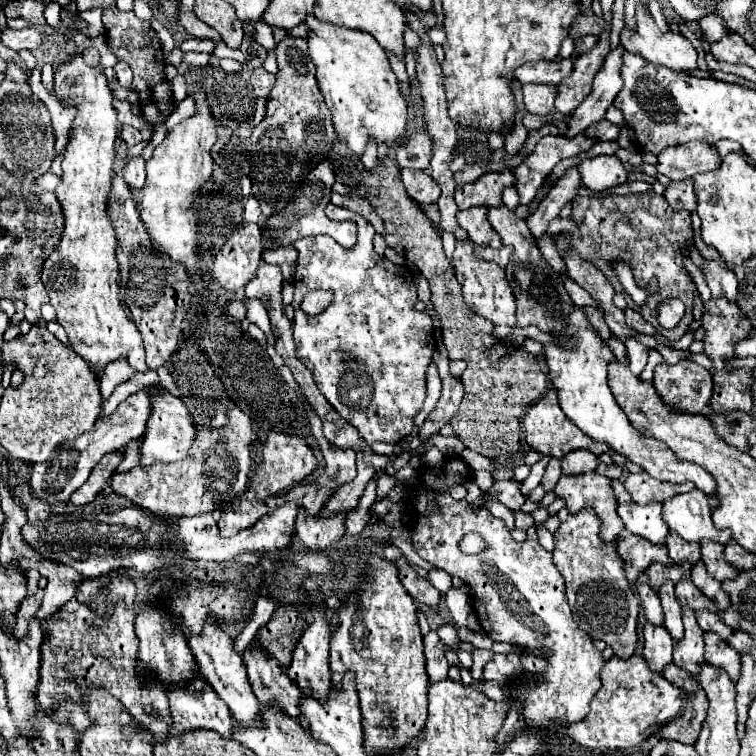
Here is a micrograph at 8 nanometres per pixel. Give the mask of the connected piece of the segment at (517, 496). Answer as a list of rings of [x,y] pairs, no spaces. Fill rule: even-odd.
[[[500,480],[494,482],[492,488],[488,490],[488,494],[484,494],[484,502],[482,504],[470,504],[472,510],[480,510],[486,506],[488,500],[496,498],[500,504],[504,504],[510,510],[520,510],[520,506],[524,504],[524,496],[520,492],[520,482],[512,482],[512,480]]]

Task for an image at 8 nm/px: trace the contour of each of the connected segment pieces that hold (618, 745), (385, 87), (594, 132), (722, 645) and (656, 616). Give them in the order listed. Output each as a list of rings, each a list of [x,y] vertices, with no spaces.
[[[614,656],[604,664],[600,678],[602,688],[592,698],[590,714],[582,722],[568,726],[568,736],[584,748],[626,750],[638,746],[682,712],[684,690],[668,682],[662,674],[654,674],[642,656],[628,660]]]
[[[312,14],[306,16],[308,26],[308,54],[310,60],[316,66],[316,80],[318,80],[318,88],[324,96],[326,106],[330,108],[332,114],[332,122],[336,128],[336,138],[344,140],[348,144],[348,148],[356,154],[362,154],[368,140],[376,138],[376,142],[386,142],[388,146],[392,142],[402,142],[404,138],[404,130],[406,130],[406,100],[400,94],[398,88],[398,78],[390,68],[390,62],[386,58],[386,52],[382,50],[382,46],[376,42],[376,38],[372,34],[366,34],[364,30],[354,30],[354,28],[342,28],[336,24],[328,24],[328,22],[318,22],[318,18],[314,18]]]
[[[602,120],[602,122],[594,124],[594,126],[590,126],[584,134],[596,138],[596,142],[606,142],[606,140],[616,140],[618,138],[618,132],[620,132],[618,126],[610,124],[608,120]]]
[[[704,632],[704,642],[706,642],[706,652],[704,660],[712,666],[718,666],[728,672],[728,676],[736,682],[740,676],[740,654],[728,646],[718,634],[708,634]]]
[[[640,574],[640,576],[638,576],[636,588],[638,588],[640,600],[642,600],[642,608],[644,608],[644,614],[646,614],[648,622],[654,622],[656,626],[662,626],[662,624],[664,624],[664,614],[662,614],[660,598],[658,598],[658,594],[650,588],[650,582],[648,582],[648,576],[646,576],[646,574]]]

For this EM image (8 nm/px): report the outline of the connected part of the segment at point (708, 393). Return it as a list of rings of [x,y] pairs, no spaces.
[[[680,360],[676,366],[672,366],[672,364],[656,366],[654,386],[668,406],[672,406],[676,410],[694,412],[694,414],[708,410],[708,402],[712,398],[712,374],[706,368],[702,368],[690,360]]]

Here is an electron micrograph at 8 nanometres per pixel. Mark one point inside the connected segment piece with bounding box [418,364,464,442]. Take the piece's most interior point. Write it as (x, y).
(452, 391)

